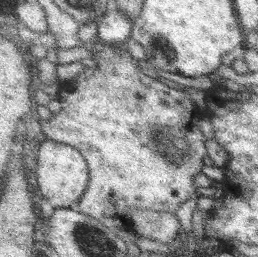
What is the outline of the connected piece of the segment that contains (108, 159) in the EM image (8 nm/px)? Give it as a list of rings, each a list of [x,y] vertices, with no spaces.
[[[99,37],[94,42],[99,45],[94,53],[97,66],[86,68],[74,79],[76,87],[60,91],[59,100],[64,102],[62,110],[52,119],[41,120],[43,134],[58,143],[78,147],[88,160],[90,185],[76,209],[102,220],[108,227],[133,231],[133,207],[176,214],[186,201],[198,199],[208,192],[197,186],[197,177],[204,173],[210,155],[206,145],[208,139],[200,129],[203,118],[198,103],[188,93],[163,79],[153,79],[149,72],[147,75],[126,45],[109,44]]]

